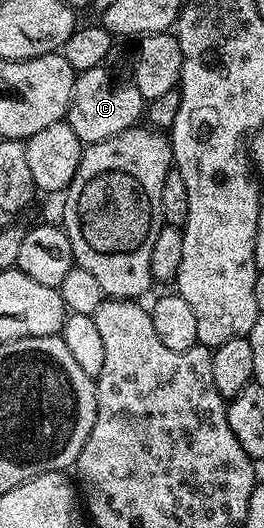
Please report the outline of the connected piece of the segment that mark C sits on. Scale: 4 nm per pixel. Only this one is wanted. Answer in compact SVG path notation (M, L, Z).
M99 65L87 69L76 78L76 86L72 92L72 108L68 110L66 120L84 143L105 141L124 133L137 124L136 119L143 113L146 105L146 98L136 84L119 85L106 70L104 65Z

